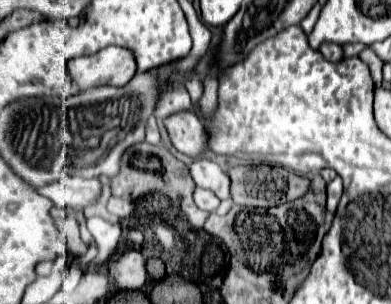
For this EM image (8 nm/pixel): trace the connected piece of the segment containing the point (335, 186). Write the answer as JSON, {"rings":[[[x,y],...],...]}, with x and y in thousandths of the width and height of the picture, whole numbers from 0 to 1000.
{"rings":[[[859,582],[854,595],[839,602],[839,681],[834,681],[834,688],[839,688],[844,701],[859,701],[859,681],[864,681],[864,668],[870,668],[875,635],[880,635],[880,622],[875,622],[875,589],[870,589],[870,582]]]}

